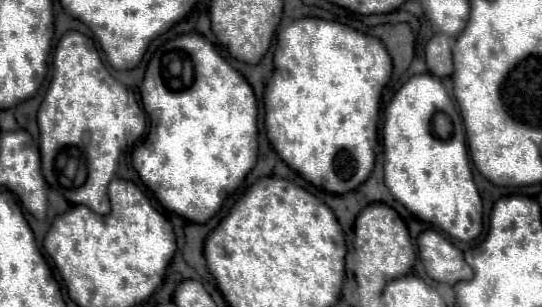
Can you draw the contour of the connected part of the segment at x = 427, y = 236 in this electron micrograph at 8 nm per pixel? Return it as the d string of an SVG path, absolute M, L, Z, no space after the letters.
M426 229L418 235L418 253L430 279L458 283L472 277L470 265L458 249L436 229Z

